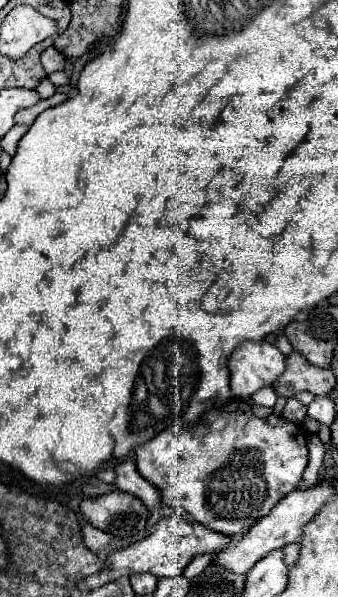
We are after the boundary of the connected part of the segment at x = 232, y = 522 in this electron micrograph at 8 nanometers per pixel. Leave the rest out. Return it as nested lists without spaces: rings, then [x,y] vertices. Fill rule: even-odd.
[[[235,399],[225,407],[207,411],[203,421],[185,433],[175,429],[161,431],[149,443],[135,449],[135,465],[139,473],[159,489],[167,505],[185,509],[195,521],[217,533],[241,535],[249,525],[265,517],[287,493],[297,489],[303,469],[307,467],[307,437],[299,425],[277,415],[259,419],[247,401]]]

